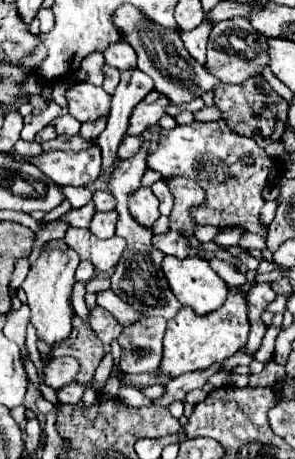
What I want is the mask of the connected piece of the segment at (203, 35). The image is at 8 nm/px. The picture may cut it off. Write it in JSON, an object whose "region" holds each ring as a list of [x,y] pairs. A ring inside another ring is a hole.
{"region":[[[204,20],[200,26],[196,26],[196,30],[180,32],[180,38],[182,38],[184,46],[190,50],[192,58],[198,60],[200,64],[204,64],[204,60],[206,60],[206,40],[208,40],[208,36],[210,36],[212,26],[214,26],[214,24],[210,24],[208,20]]]}

